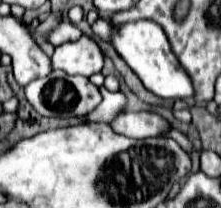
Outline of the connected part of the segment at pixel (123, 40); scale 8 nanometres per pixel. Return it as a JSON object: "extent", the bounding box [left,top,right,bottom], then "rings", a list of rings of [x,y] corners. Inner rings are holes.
{"extent":[112,21,194,99],"rings":[[[134,21],[126,23],[122,27],[112,29],[112,45],[118,51],[118,55],[128,63],[128,67],[138,75],[138,79],[144,83],[148,91],[162,99],[192,99],[194,87],[192,79],[186,75],[186,71],[180,67],[176,55],[172,53],[172,47],[166,39],[166,33],[158,23],[154,21]]]}

